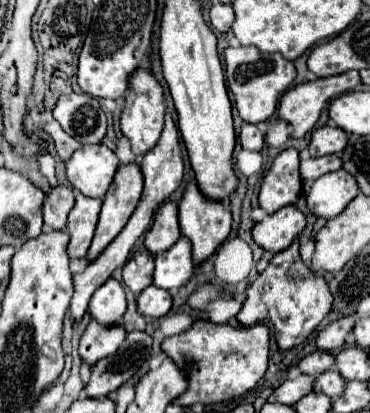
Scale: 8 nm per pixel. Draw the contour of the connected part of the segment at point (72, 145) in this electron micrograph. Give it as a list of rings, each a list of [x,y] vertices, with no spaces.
[[[55,120],[43,124],[43,128],[45,128],[45,130],[49,132],[49,136],[53,138],[55,150],[57,150],[57,154],[61,156],[63,162],[69,162],[69,158],[73,156],[73,152],[81,148],[81,142],[77,142],[77,140],[75,140],[73,136],[69,136],[69,134],[65,134]]]

